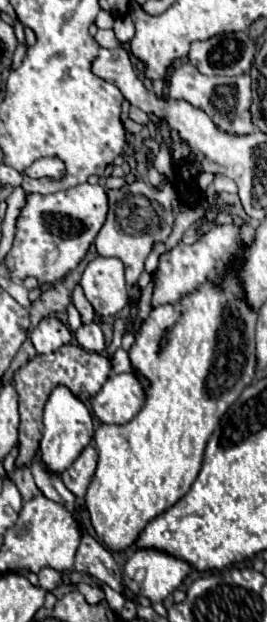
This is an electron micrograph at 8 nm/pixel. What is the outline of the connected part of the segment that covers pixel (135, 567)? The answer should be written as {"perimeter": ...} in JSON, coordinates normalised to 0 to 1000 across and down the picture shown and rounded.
{"perimeter":[[[502,883],[464,915],[464,941],[502,953],[539,953],[569,969],[592,969],[667,947],[712,918],[712,905],[622,892],[622,886]]]}

